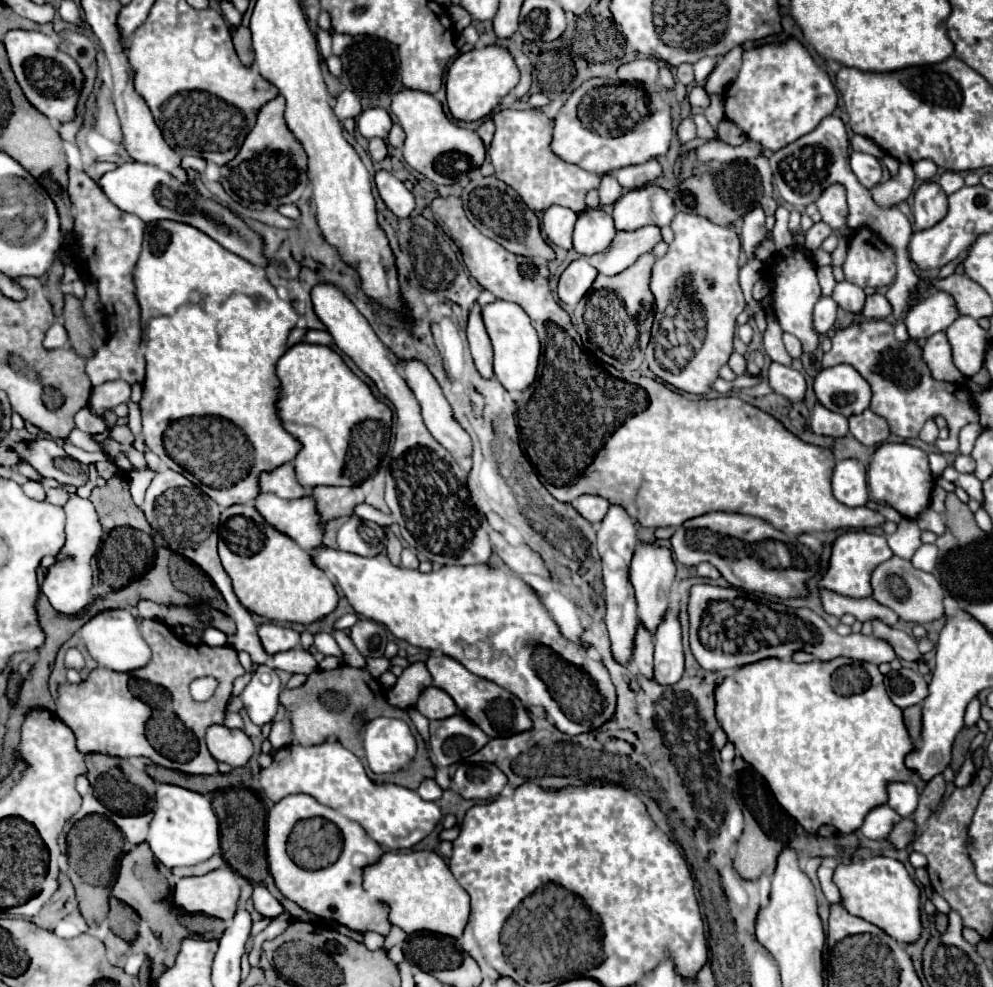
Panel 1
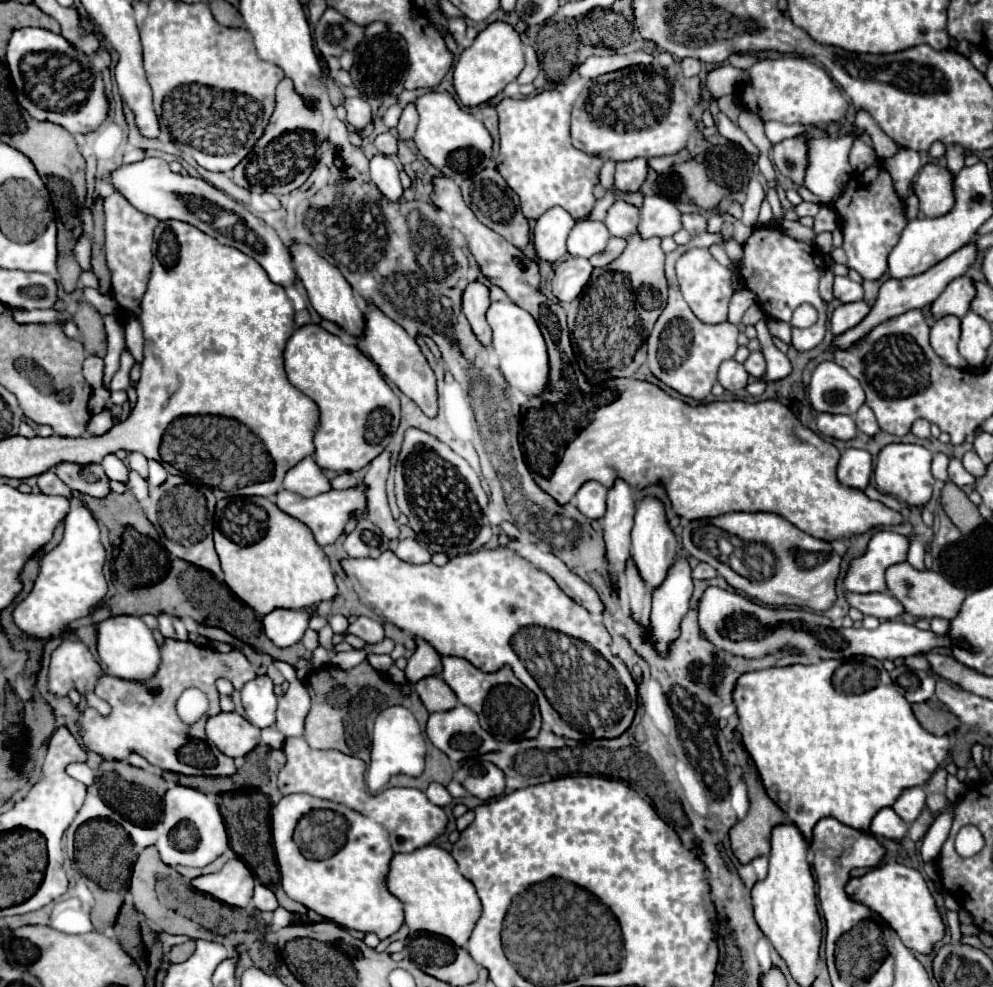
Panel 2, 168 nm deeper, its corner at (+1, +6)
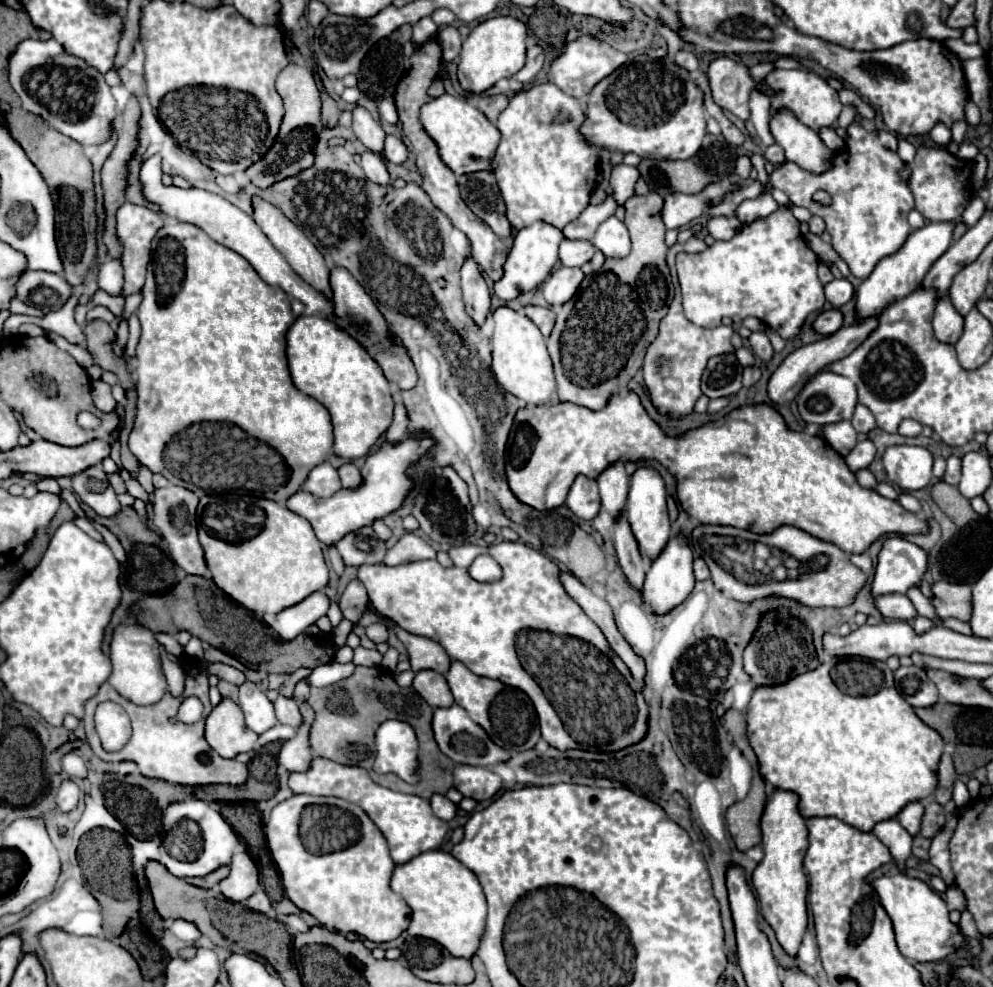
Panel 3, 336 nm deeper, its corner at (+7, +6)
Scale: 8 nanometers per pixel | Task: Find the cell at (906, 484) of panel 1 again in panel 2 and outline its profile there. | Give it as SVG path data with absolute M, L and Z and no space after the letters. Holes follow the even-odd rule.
M891 443L881 449L875 465L875 483L881 493L889 493L901 501L903 507L923 507L931 499L935 477L931 473L933 453L921 445Z

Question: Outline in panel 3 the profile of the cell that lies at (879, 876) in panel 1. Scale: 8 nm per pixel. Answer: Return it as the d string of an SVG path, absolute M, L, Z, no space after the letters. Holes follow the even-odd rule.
M905 873L883 875L875 879L873 889L879 895L879 901L887 915L893 921L897 947L911 961L939 961L949 955L953 949L963 947L963 935L957 925L949 921L949 911L945 901L927 887L921 879L909 877Z

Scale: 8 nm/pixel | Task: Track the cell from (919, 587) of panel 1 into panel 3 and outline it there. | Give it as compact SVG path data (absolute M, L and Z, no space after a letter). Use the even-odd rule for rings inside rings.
M935 581L931 605L935 607L937 617L955 617L961 621L969 621L971 617L971 585Z

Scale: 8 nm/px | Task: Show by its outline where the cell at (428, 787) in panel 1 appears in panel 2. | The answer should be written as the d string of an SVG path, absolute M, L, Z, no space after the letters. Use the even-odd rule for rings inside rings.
M431 783L429 789L425 791L425 795L429 797L431 803L435 803L435 805L439 805L439 807L447 807L447 805L451 805L451 801L453 801L453 797L449 795L449 791L447 791L443 785L439 785L439 783Z

